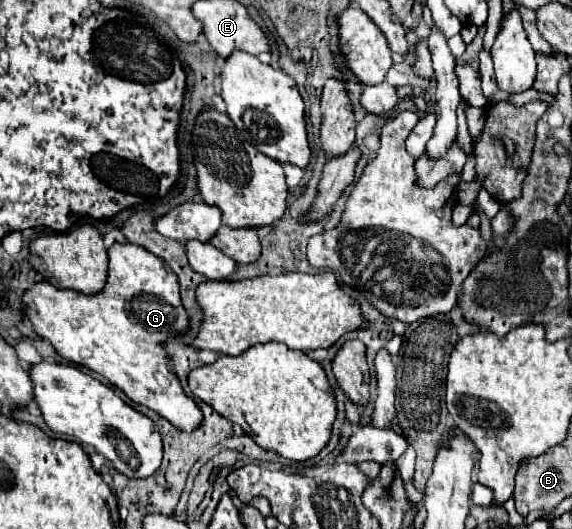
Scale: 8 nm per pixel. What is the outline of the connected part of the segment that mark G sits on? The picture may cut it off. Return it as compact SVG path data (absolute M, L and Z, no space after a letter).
M115 242L109 248L109 276L101 292L97 294L83 294L71 288L59 290L47 280L37 282L33 288L29 288L21 296L23 314L31 320L33 330L53 344L57 354L61 354L65 360L79 364L87 370L93 370L101 376L105 376L115 388L119 388L129 400L135 404L147 406L167 418L173 426L177 426L183 432L193 432L197 424L201 424L201 410L197 404L185 396L177 376L169 370L169 360L163 350L163 342L187 328L187 312L181 304L179 296L179 284L177 276L173 272L167 272L165 262L151 254L147 248L125 242Z

